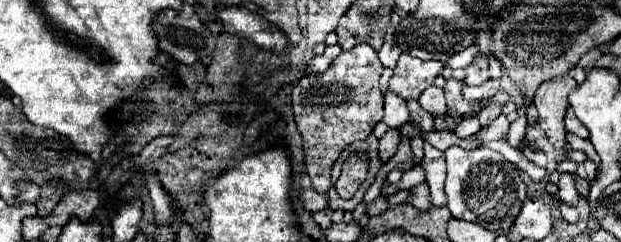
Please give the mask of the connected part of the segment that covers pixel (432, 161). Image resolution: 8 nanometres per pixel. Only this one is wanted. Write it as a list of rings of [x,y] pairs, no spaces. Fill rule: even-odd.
[[[425,142],[425,158],[423,158],[423,170],[427,176],[427,184],[431,188],[433,204],[435,206],[445,206],[447,196],[443,192],[445,184],[445,154],[437,148],[433,148],[429,142]]]

